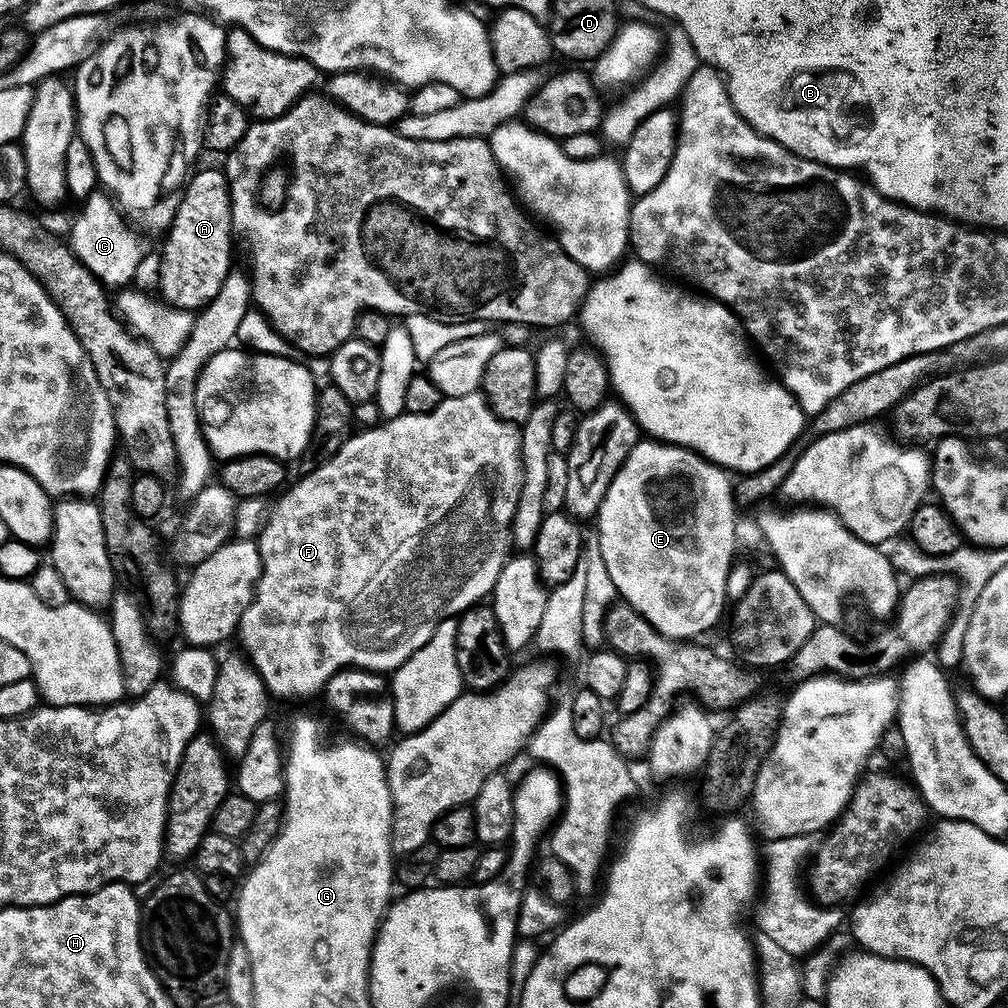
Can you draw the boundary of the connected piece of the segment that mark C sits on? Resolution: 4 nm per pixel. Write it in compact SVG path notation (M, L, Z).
M94 190L85 197L82 212L91 216L90 221L76 219L66 242L75 258L105 287L122 288L135 281L133 278L142 260L142 248L135 232L128 230L121 216L123 213L115 206L113 199L109 198L100 193L100 190Z

